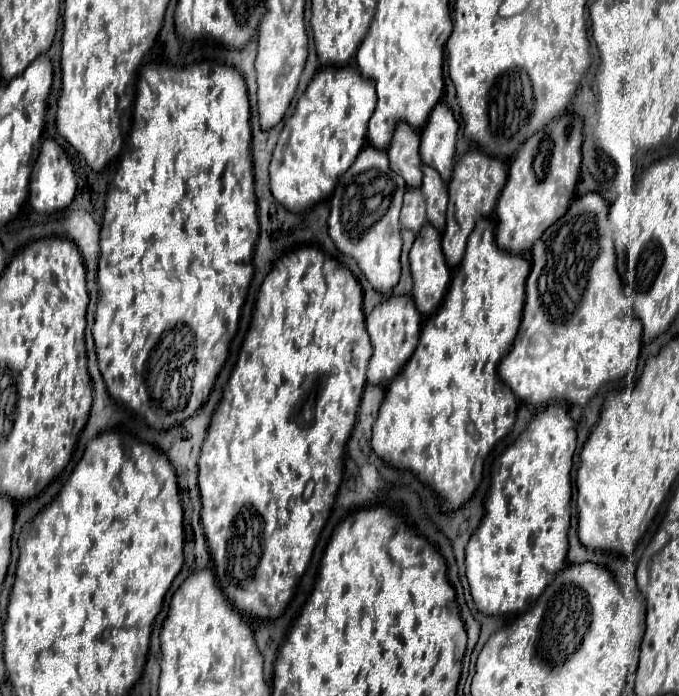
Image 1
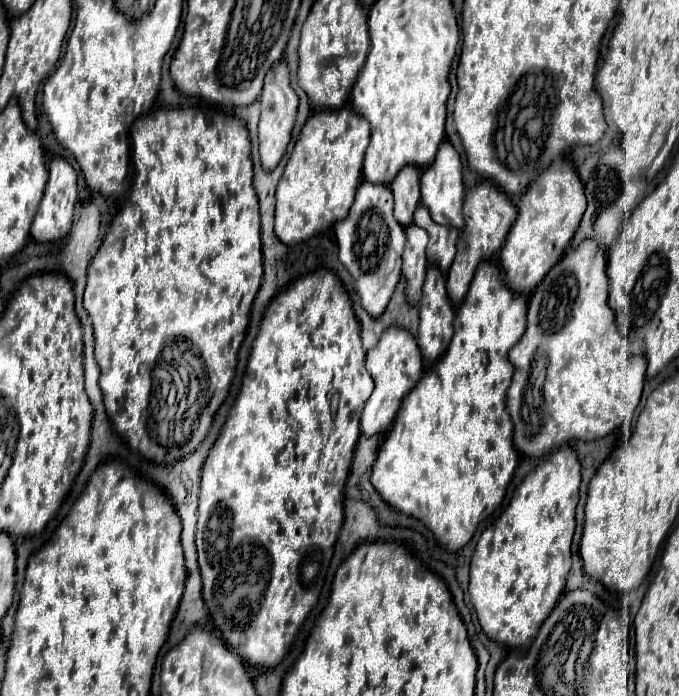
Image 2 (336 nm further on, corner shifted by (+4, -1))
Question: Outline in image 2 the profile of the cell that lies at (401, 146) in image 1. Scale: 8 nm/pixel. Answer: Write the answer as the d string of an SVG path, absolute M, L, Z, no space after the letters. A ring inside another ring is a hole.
M403 166L395 180L389 184L395 194L395 218L401 226L409 226L413 222L413 212L419 204L419 168Z

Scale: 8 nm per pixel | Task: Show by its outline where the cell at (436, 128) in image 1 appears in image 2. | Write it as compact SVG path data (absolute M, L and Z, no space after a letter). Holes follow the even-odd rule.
M443 142L437 150L437 156L433 160L433 164L429 164L427 168L421 170L421 202L429 208L431 218L437 224L443 226L455 226L455 228L463 228L463 196L465 196L465 186L461 180L461 160L459 160L459 152L453 148L451 142Z

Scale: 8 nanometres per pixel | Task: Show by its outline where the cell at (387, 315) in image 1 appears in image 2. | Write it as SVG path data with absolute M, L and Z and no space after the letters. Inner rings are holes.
M389 326L381 334L377 346L367 352L367 370L373 376L375 390L361 414L361 434L369 438L379 432L383 434L391 428L403 396L417 384L417 380L423 374L423 358L421 358L421 350L417 346L415 336L407 328Z

